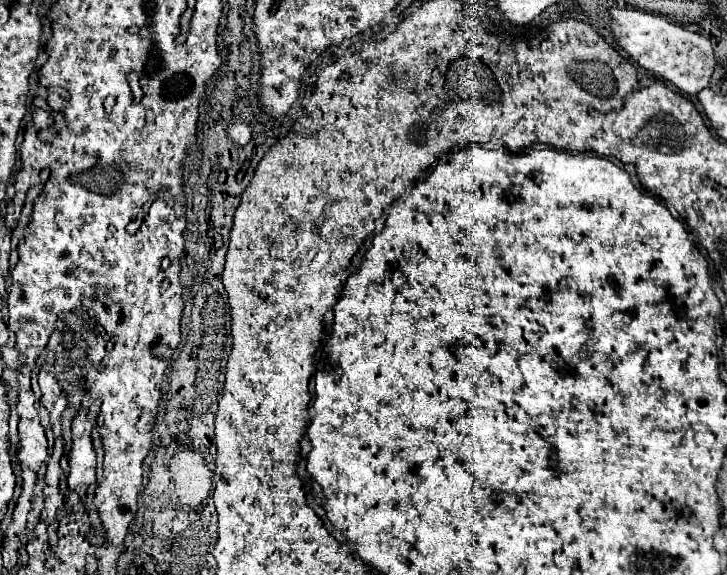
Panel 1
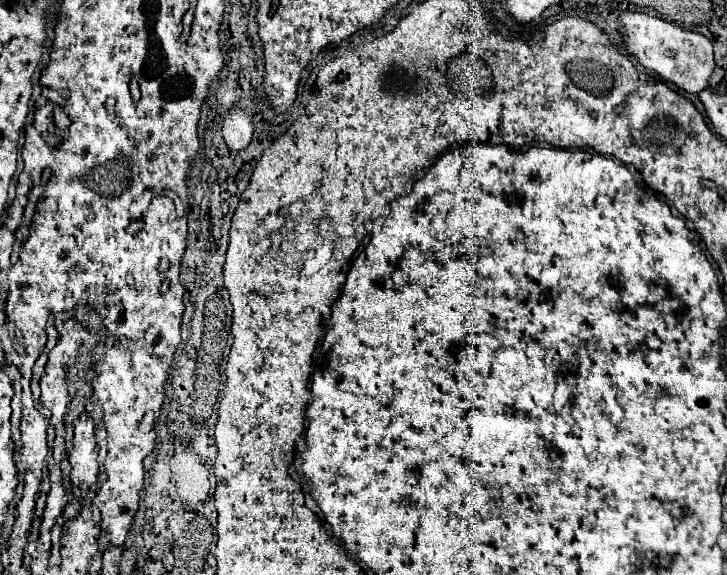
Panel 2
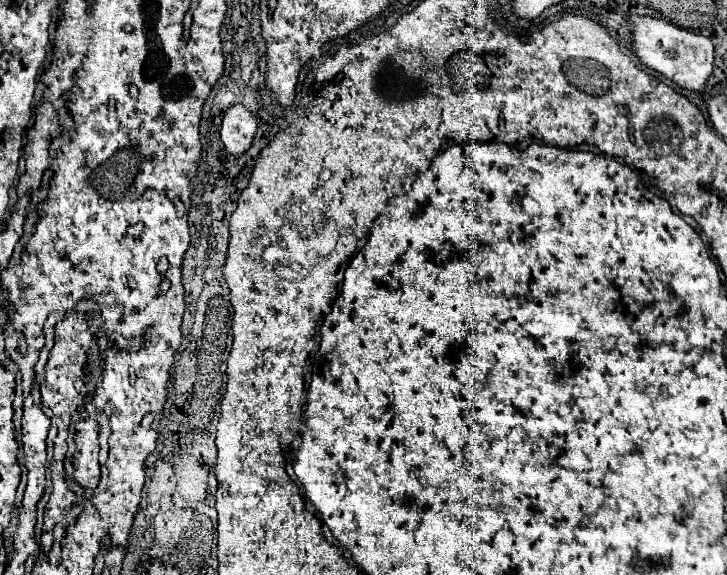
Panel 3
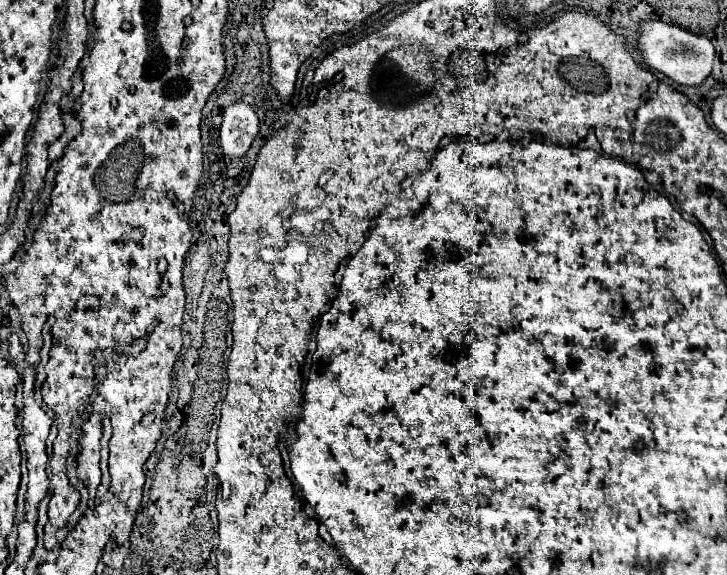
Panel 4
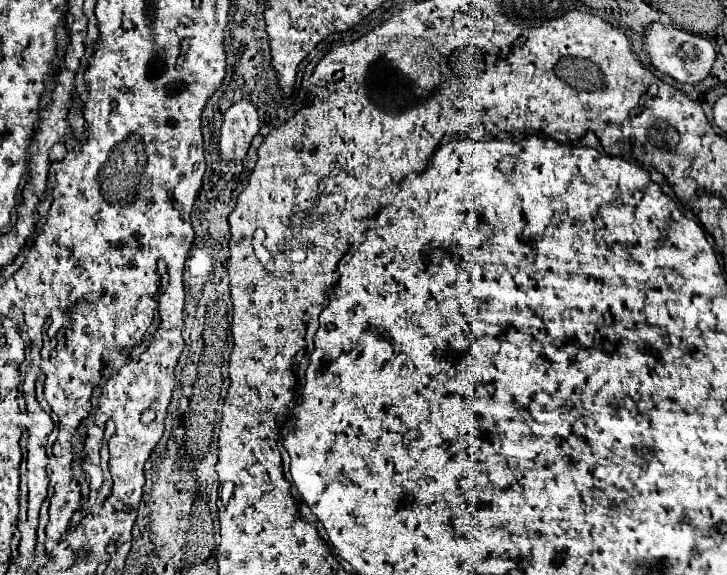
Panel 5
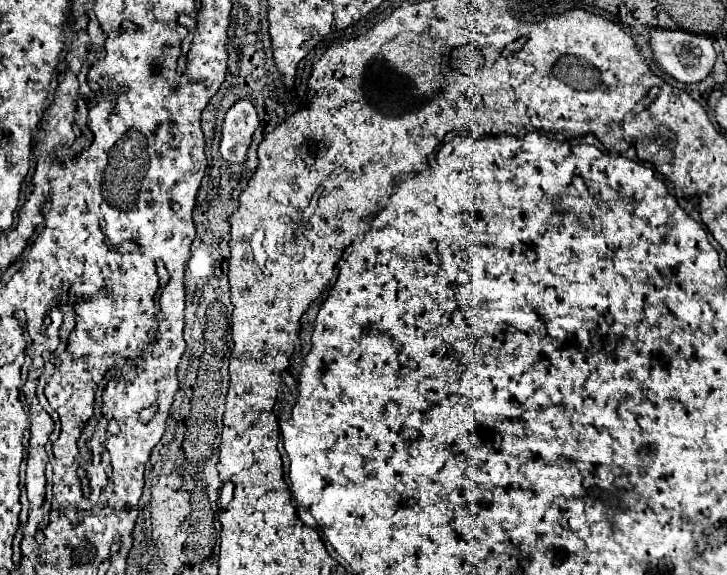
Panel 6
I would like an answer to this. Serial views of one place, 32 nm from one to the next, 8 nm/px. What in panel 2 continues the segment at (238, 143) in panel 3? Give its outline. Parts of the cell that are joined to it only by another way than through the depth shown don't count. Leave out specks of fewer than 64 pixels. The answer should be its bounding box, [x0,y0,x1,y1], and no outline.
[224,110,254,150]

